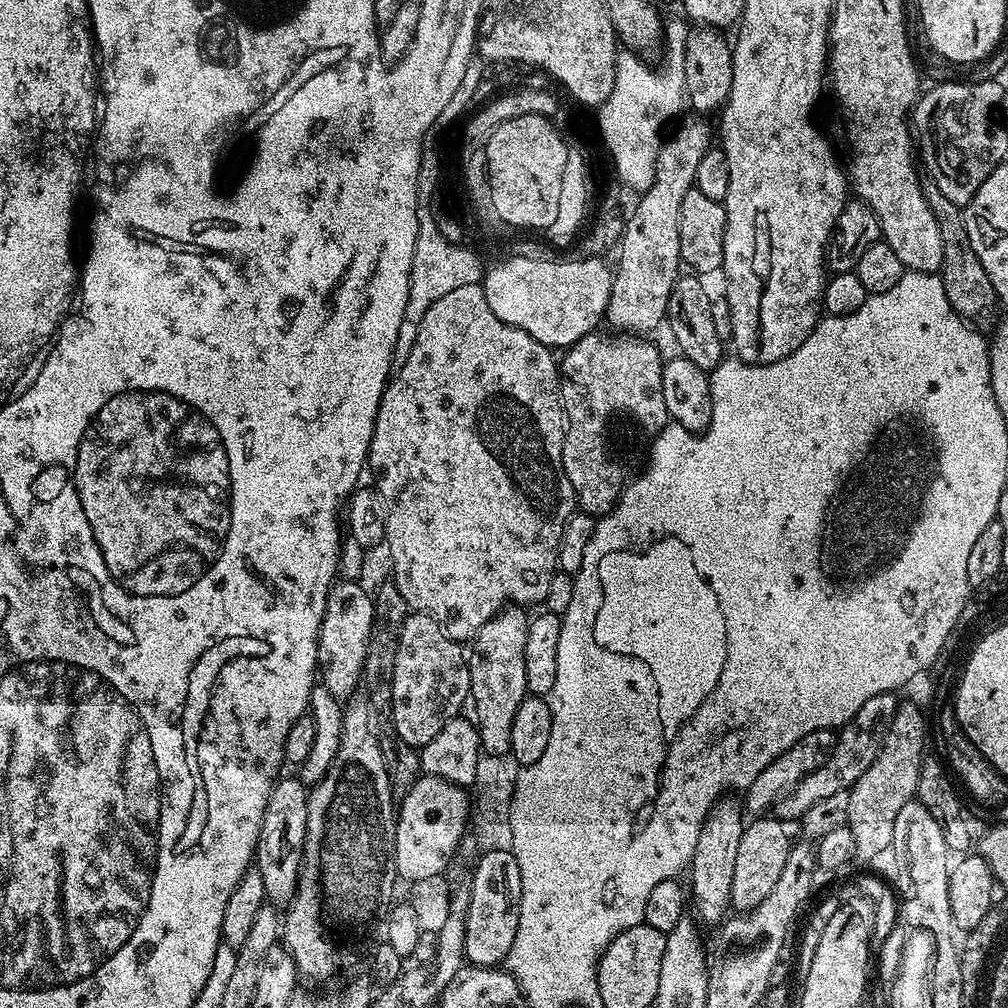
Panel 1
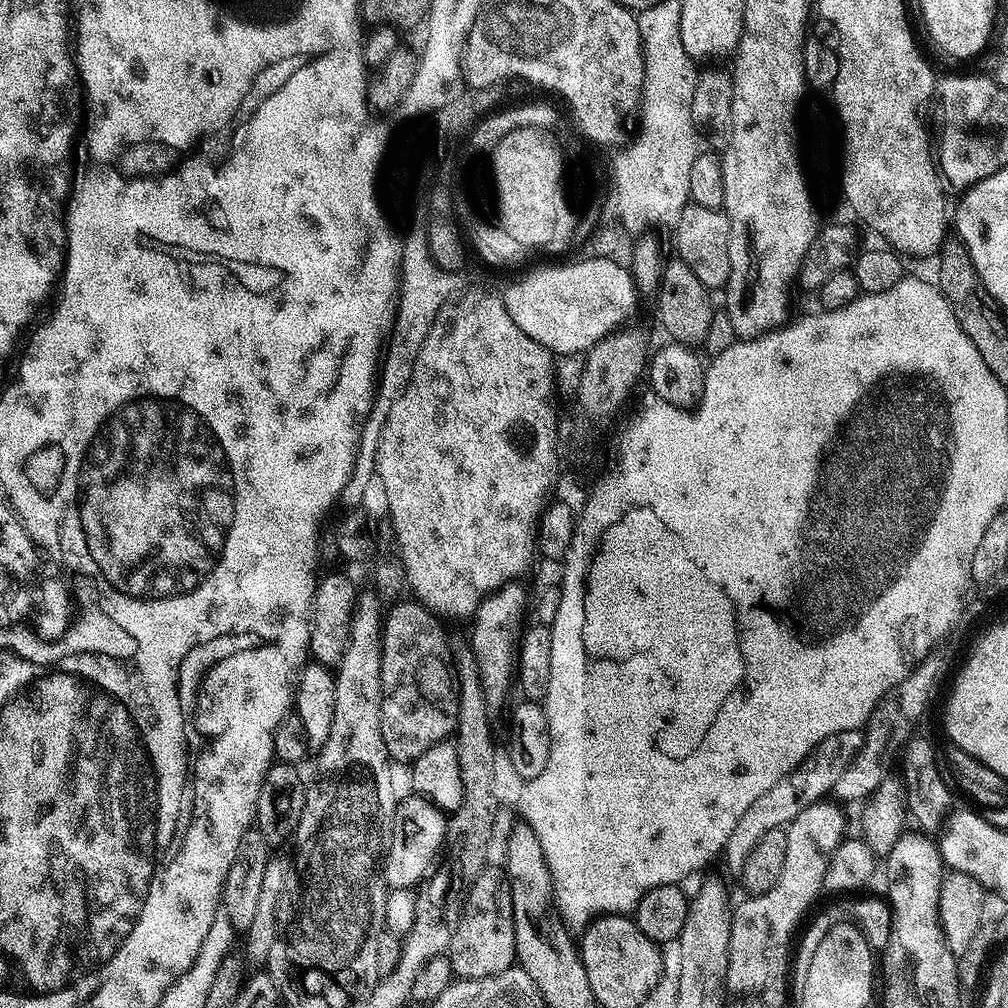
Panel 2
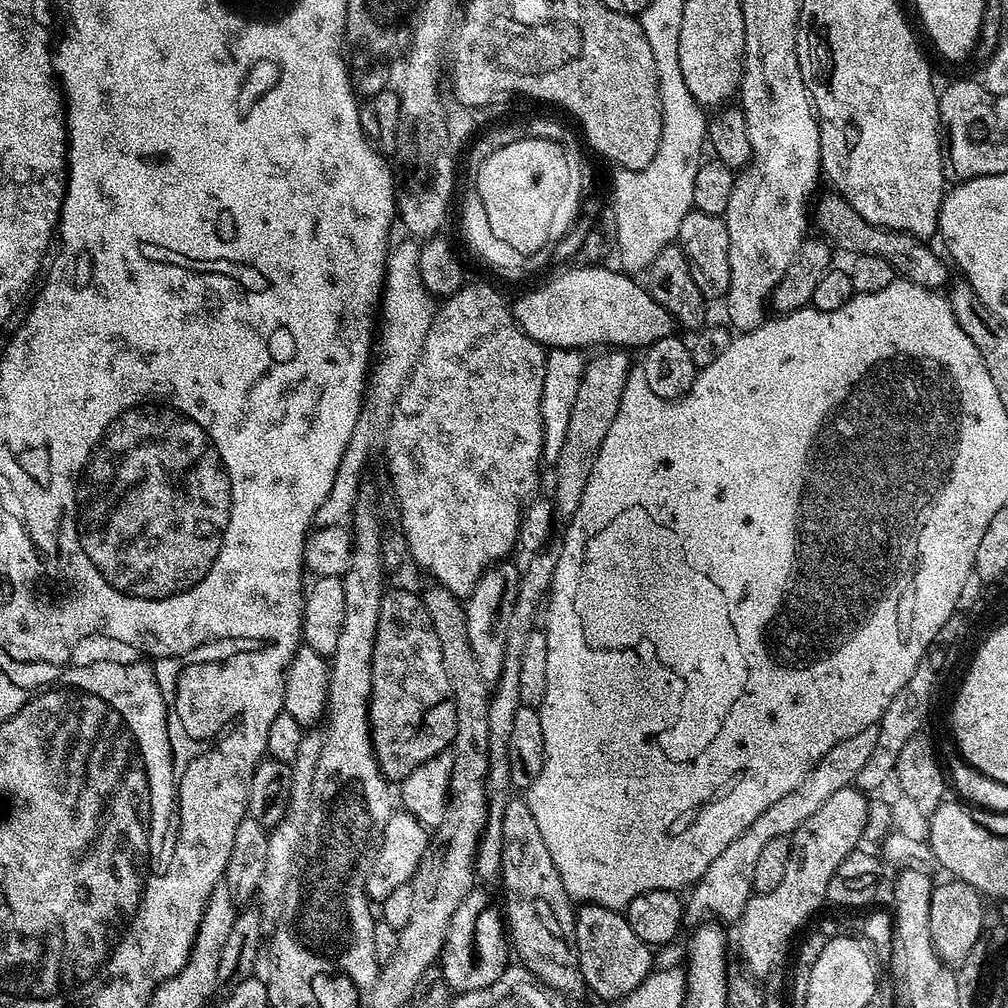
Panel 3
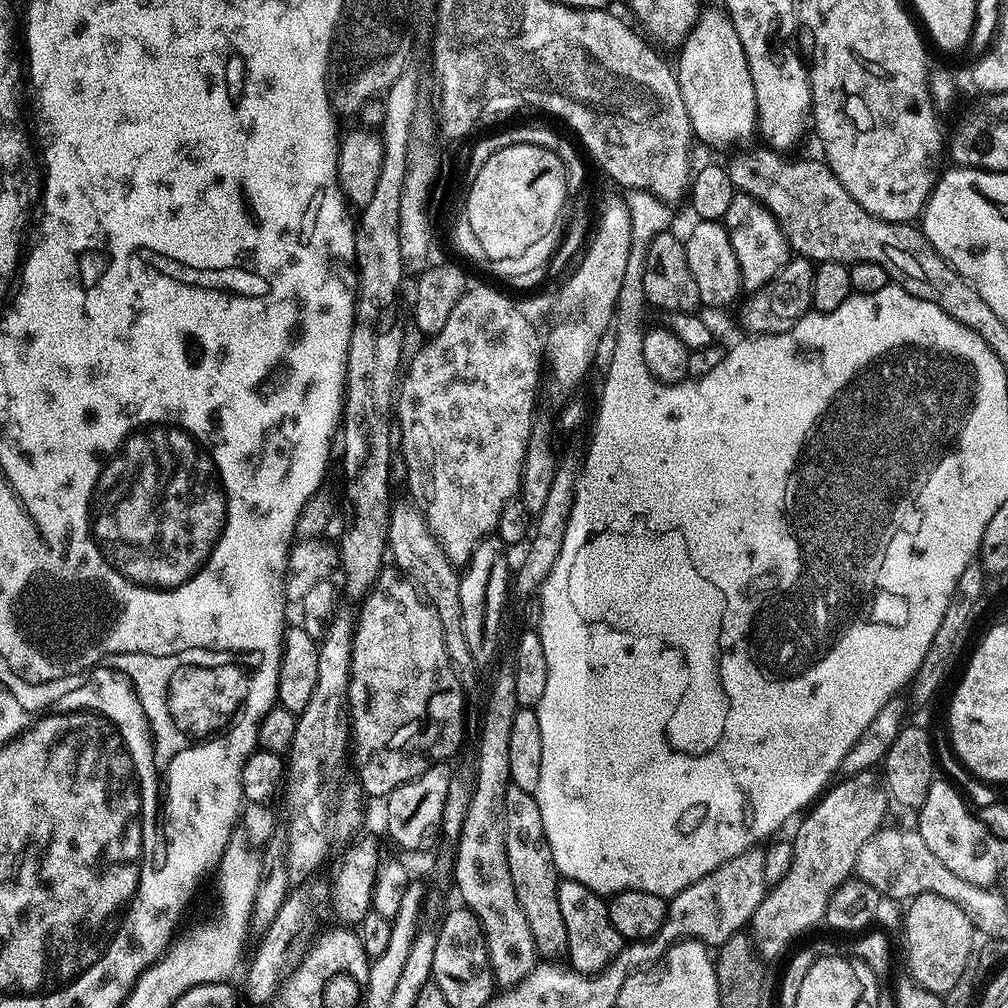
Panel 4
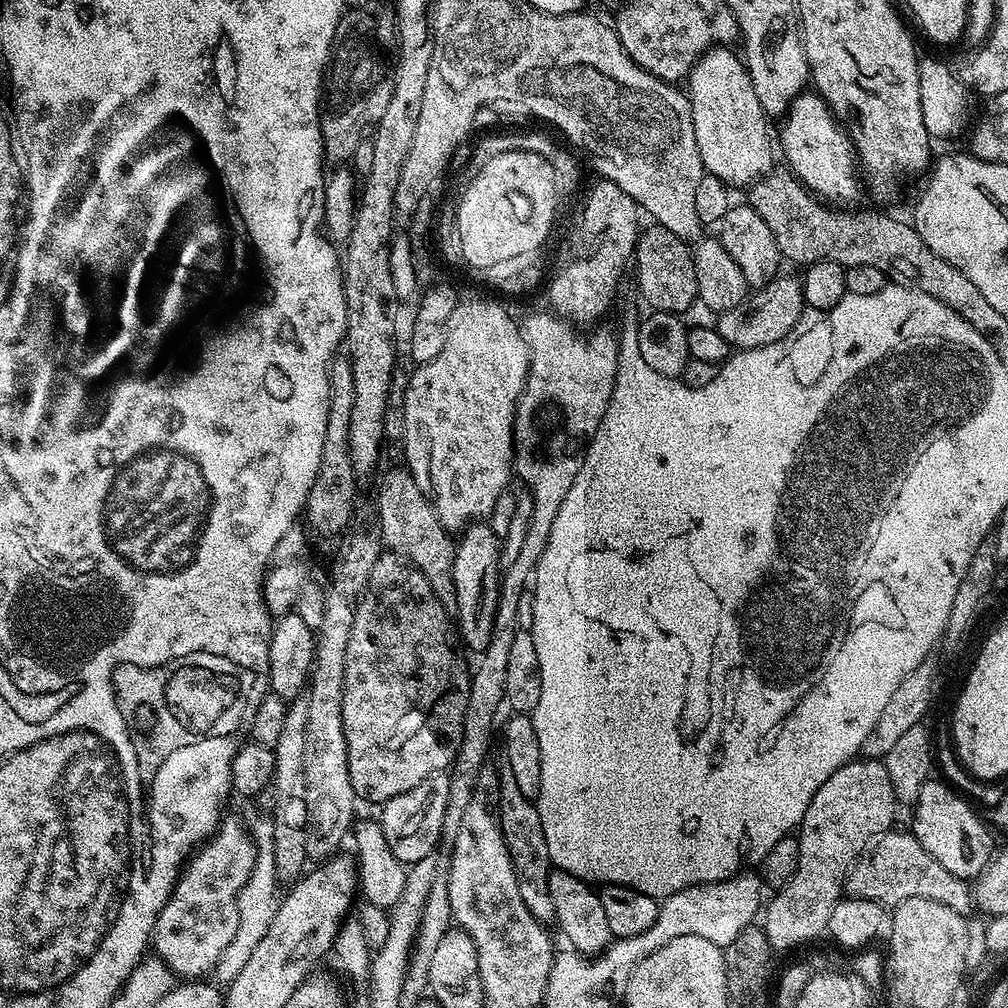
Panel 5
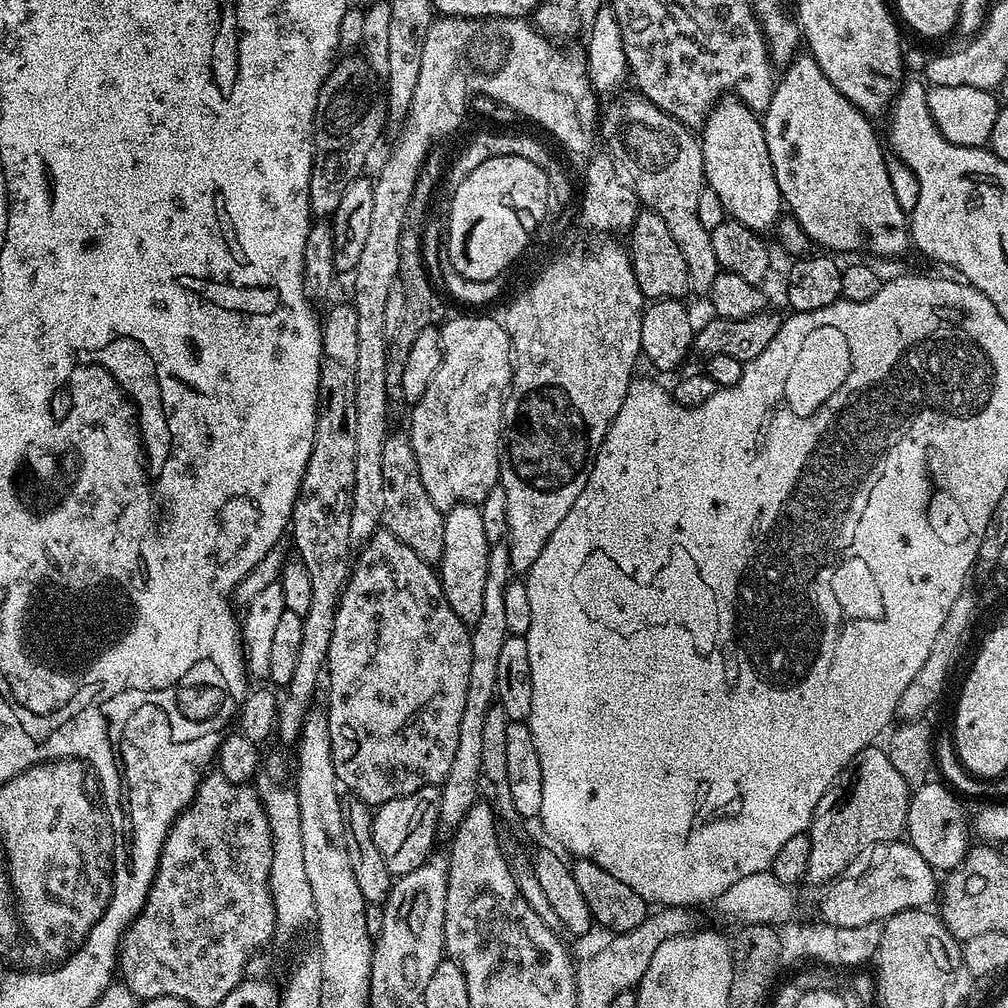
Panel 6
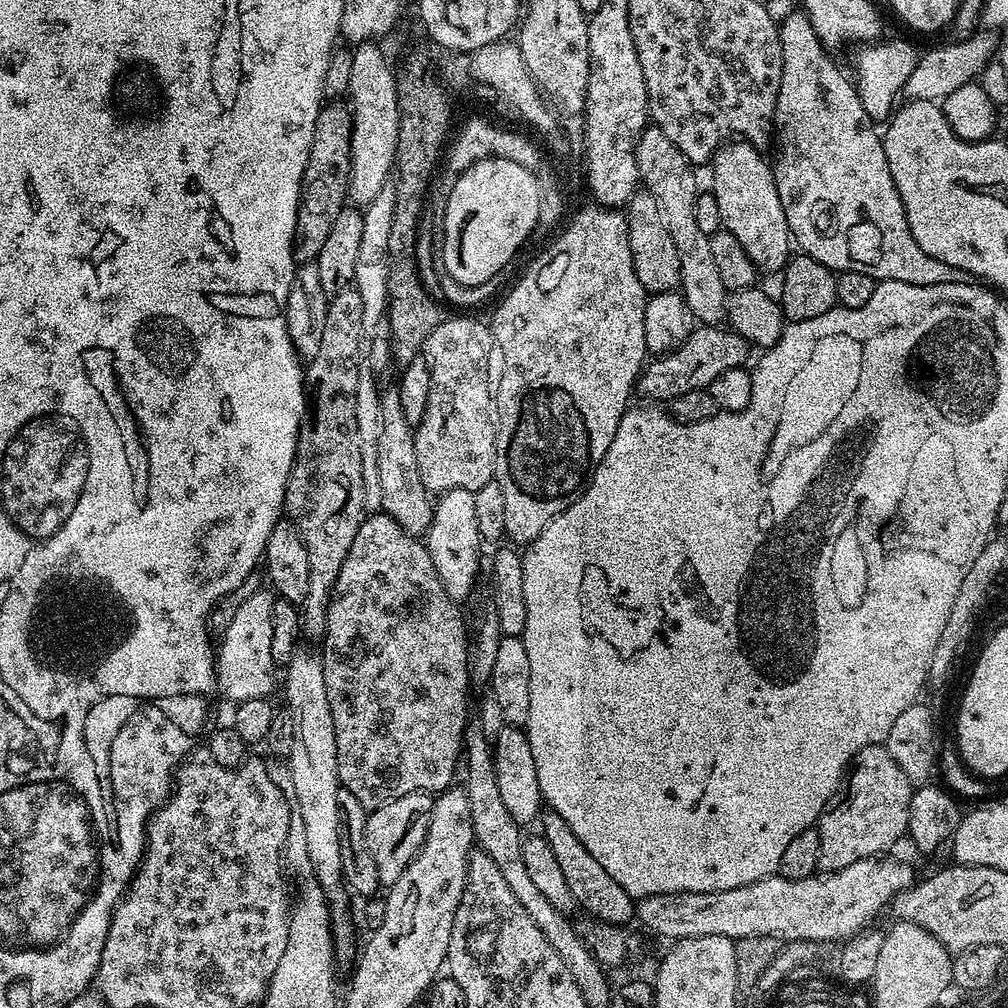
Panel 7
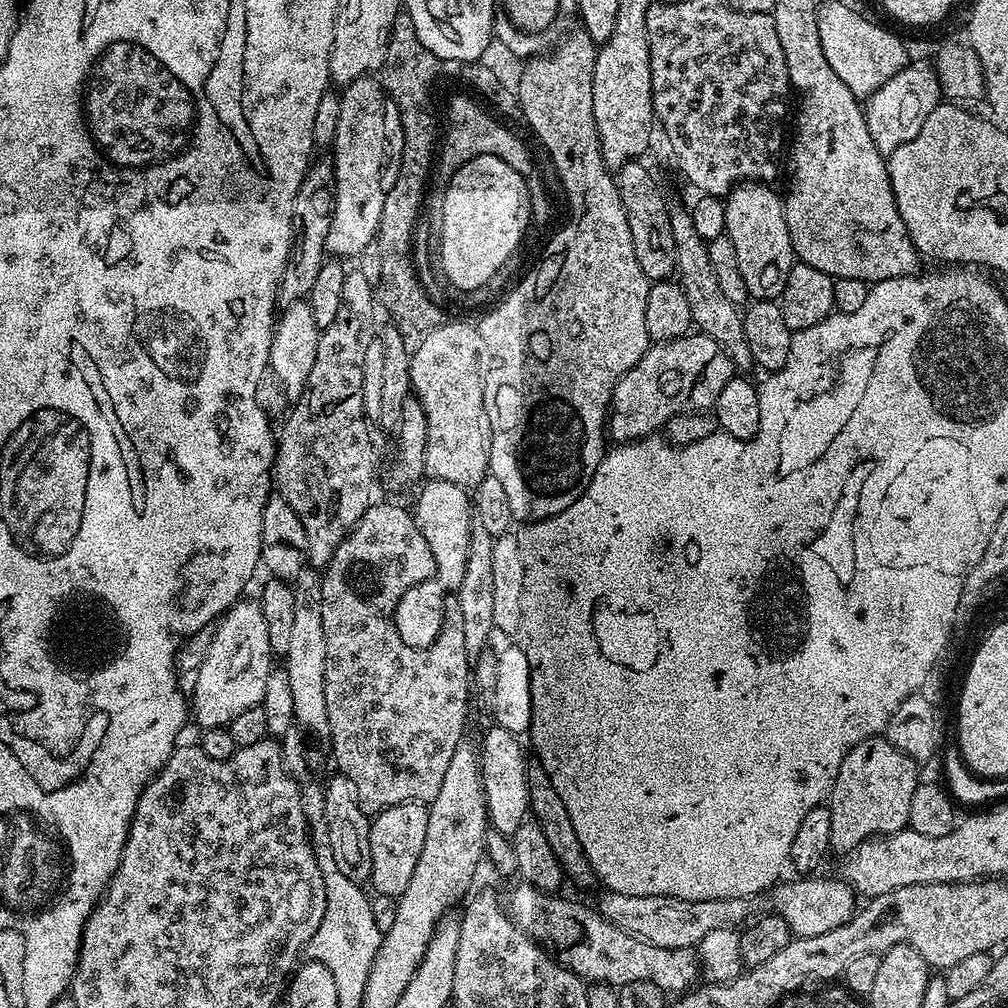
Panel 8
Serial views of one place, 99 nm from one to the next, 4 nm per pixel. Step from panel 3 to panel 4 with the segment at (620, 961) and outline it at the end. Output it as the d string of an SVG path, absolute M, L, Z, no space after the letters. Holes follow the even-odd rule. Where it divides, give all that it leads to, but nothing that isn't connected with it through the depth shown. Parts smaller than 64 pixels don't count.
M561 879L558 886L558 906L562 910L562 923L566 925L566 960L572 963L569 964L571 971L581 972L583 976L594 976L604 971L626 946L626 941L610 922L608 900L582 886L582 882Z

